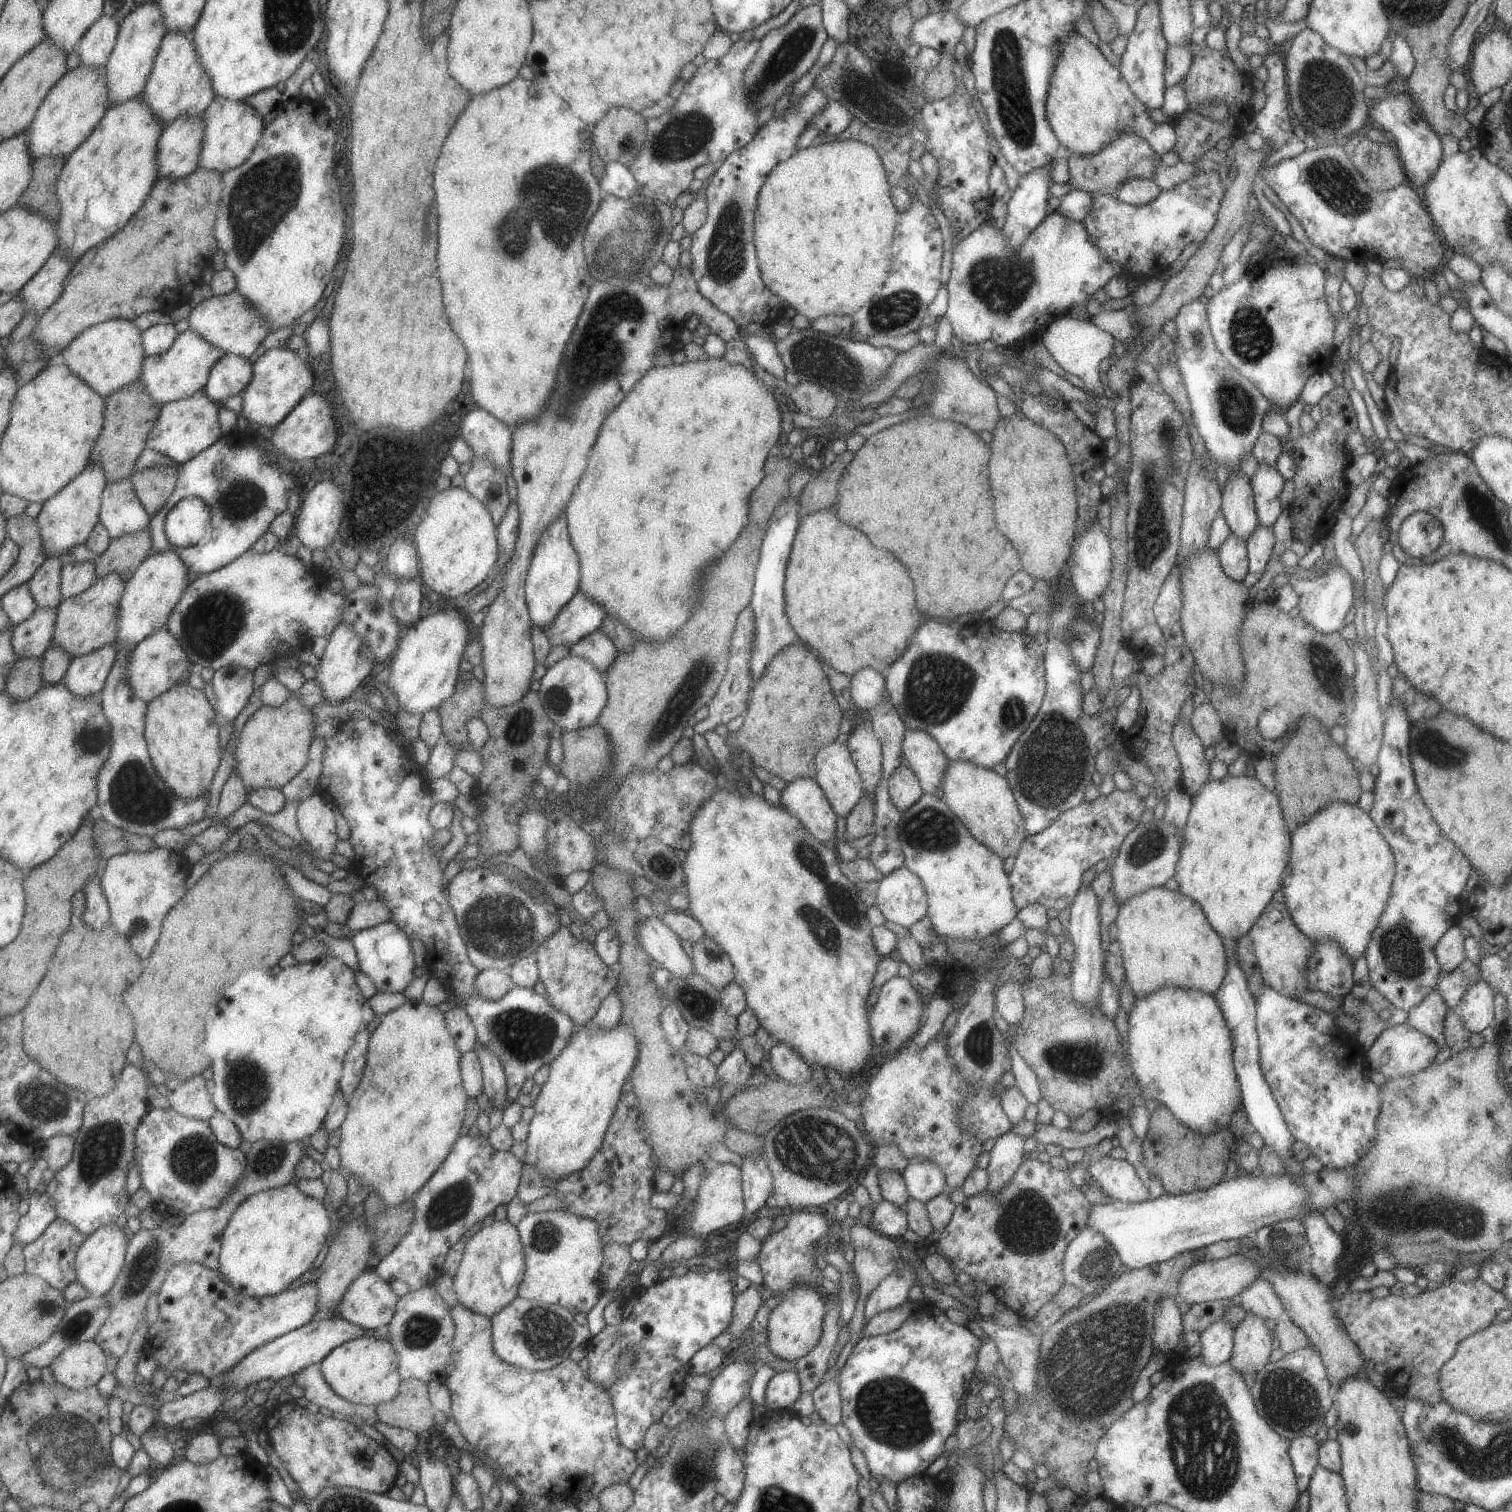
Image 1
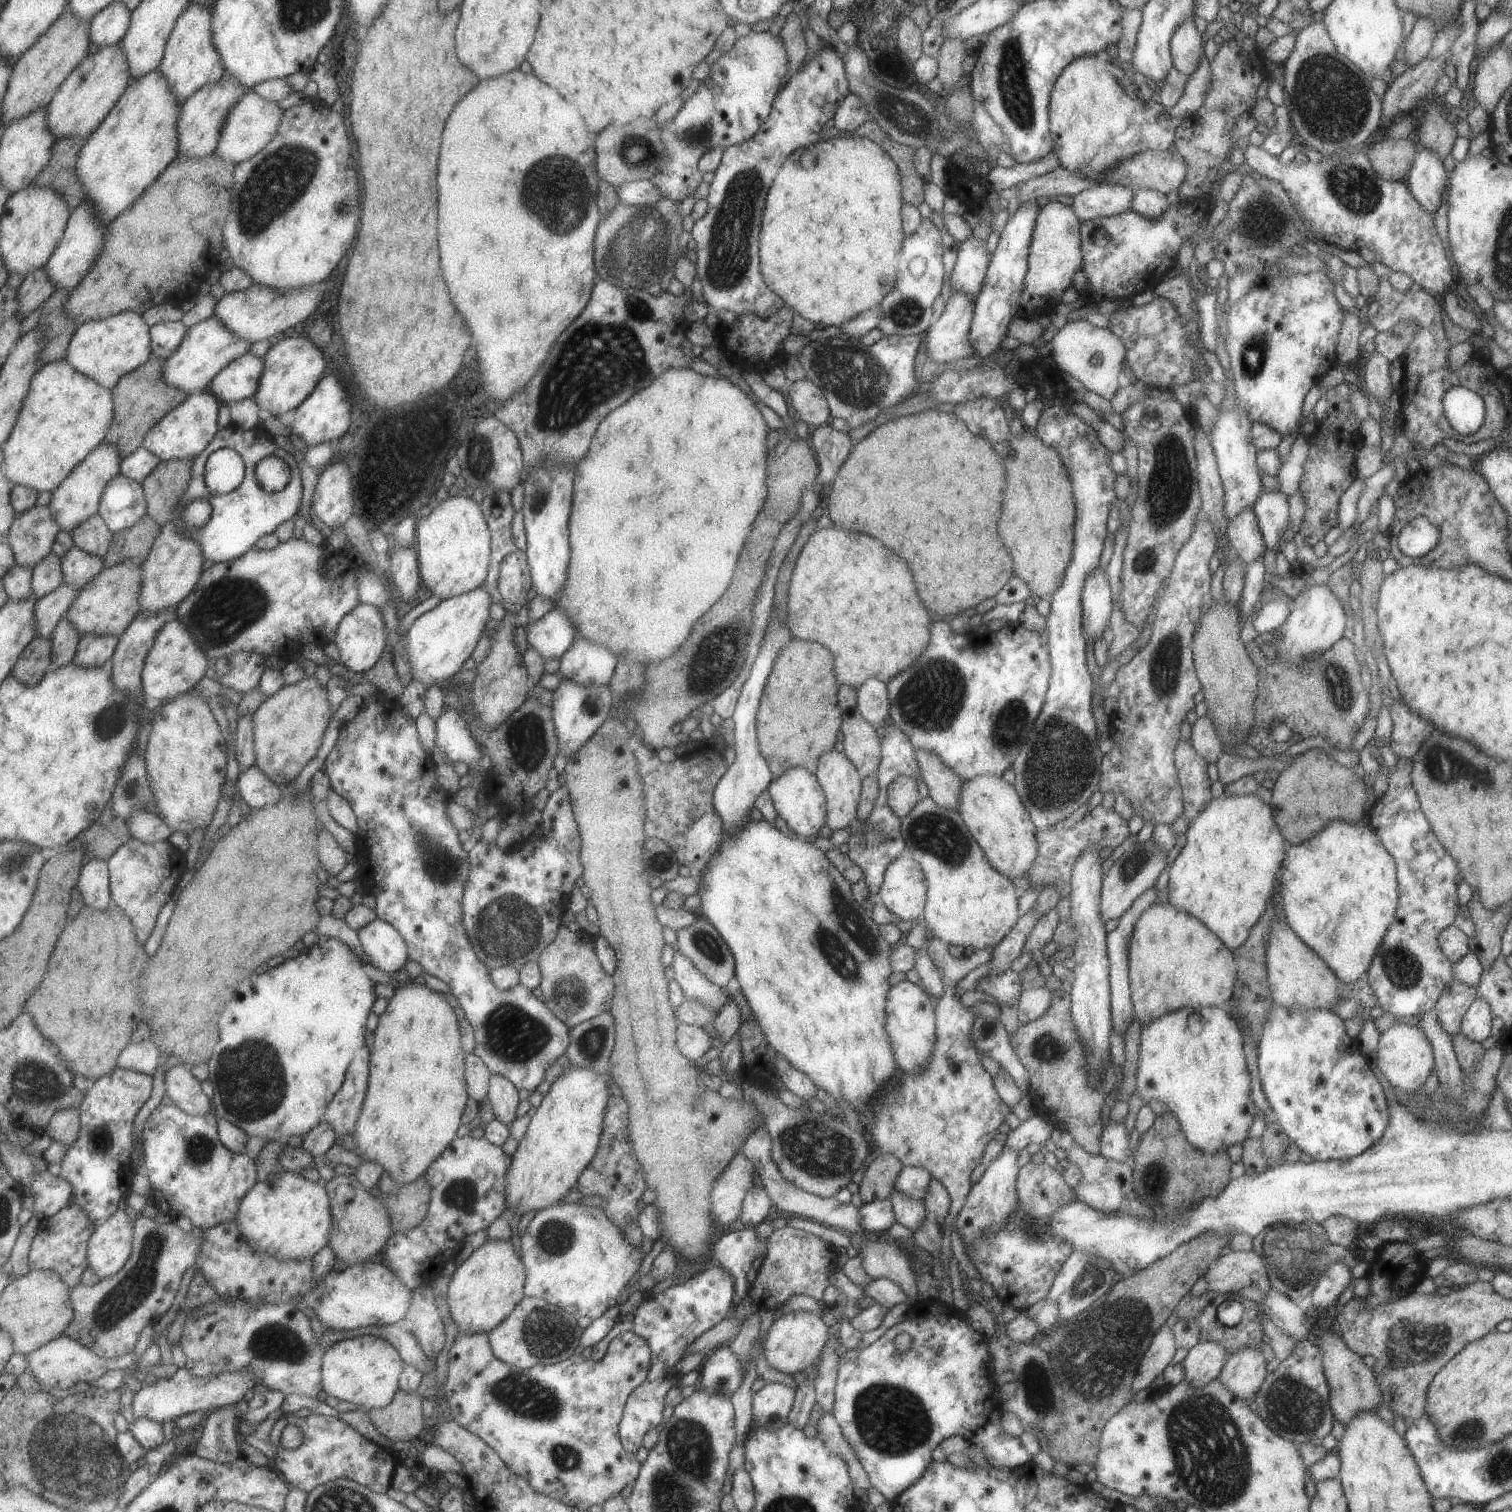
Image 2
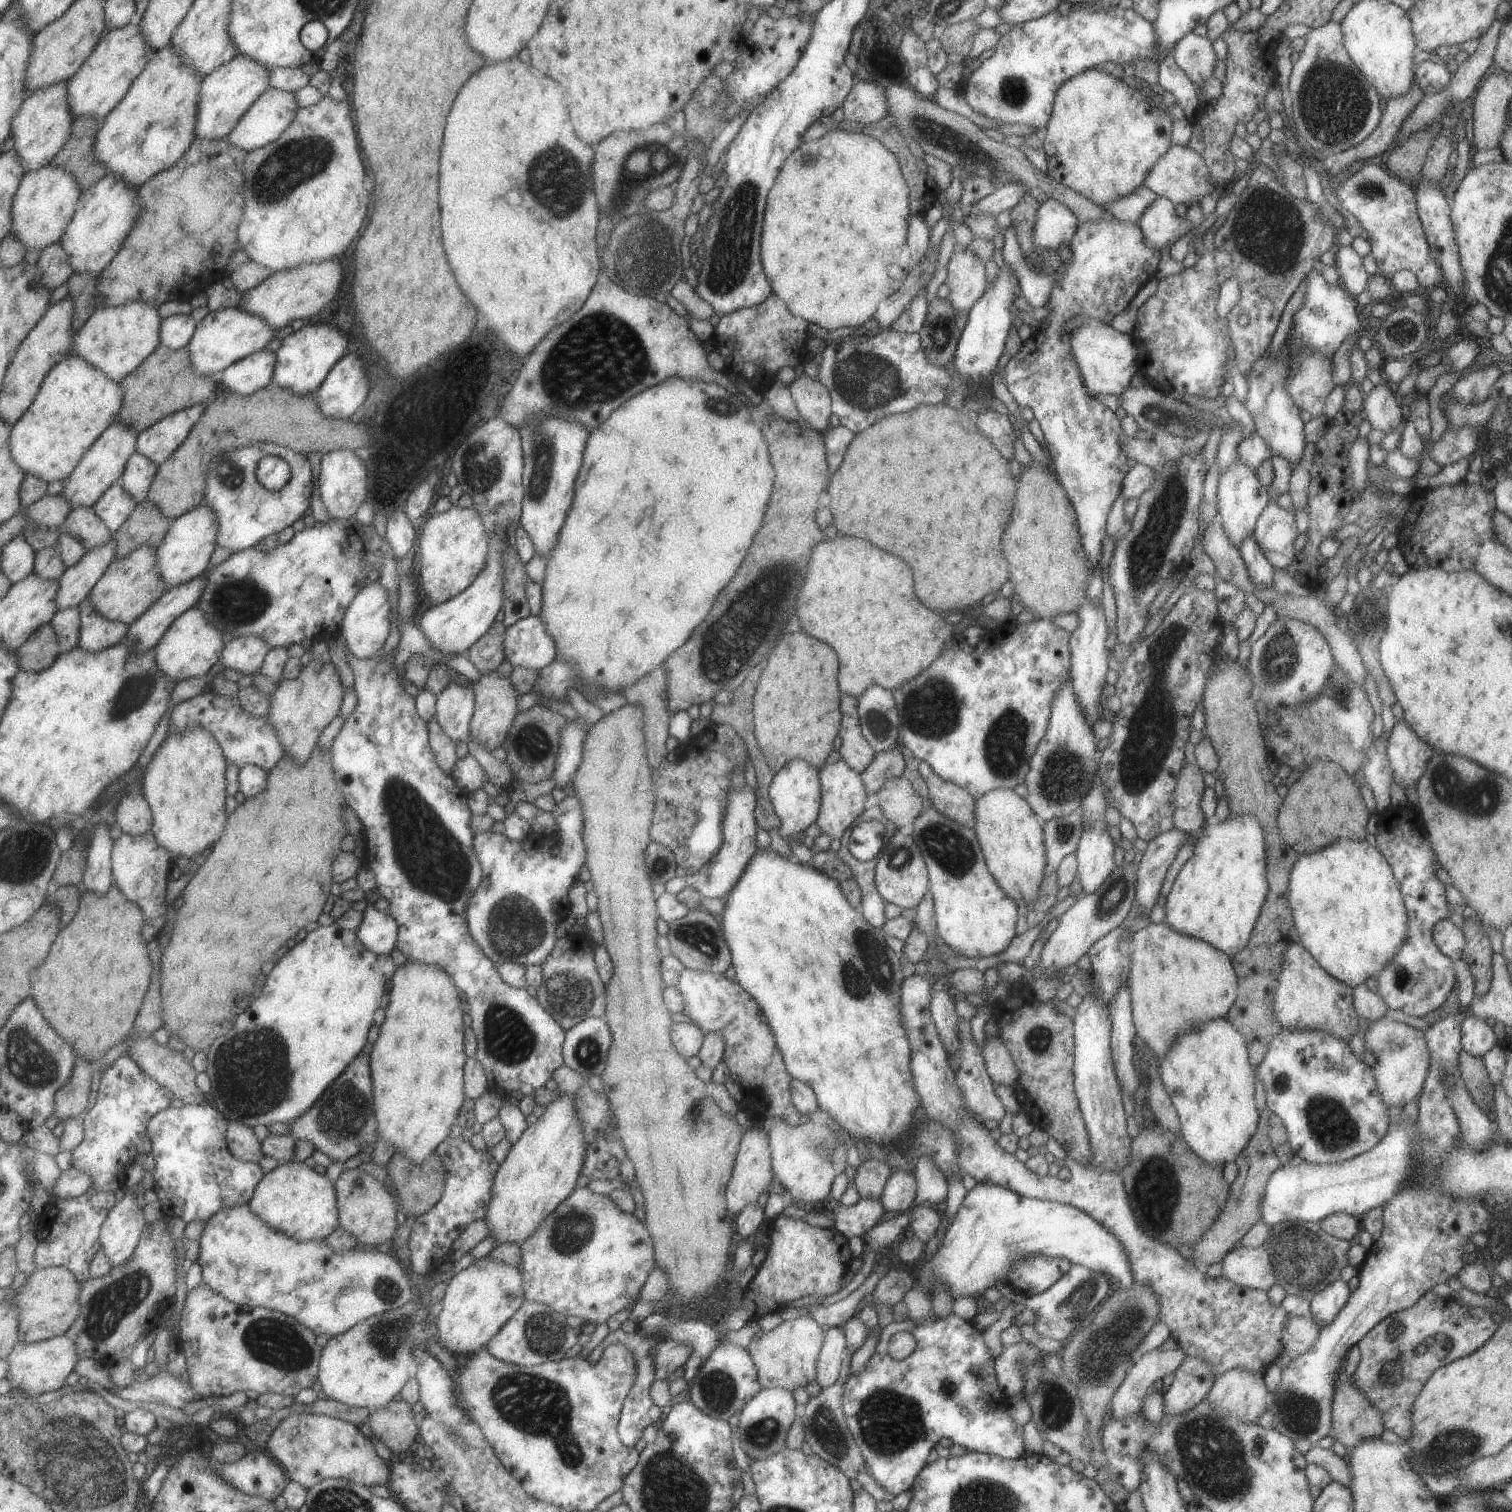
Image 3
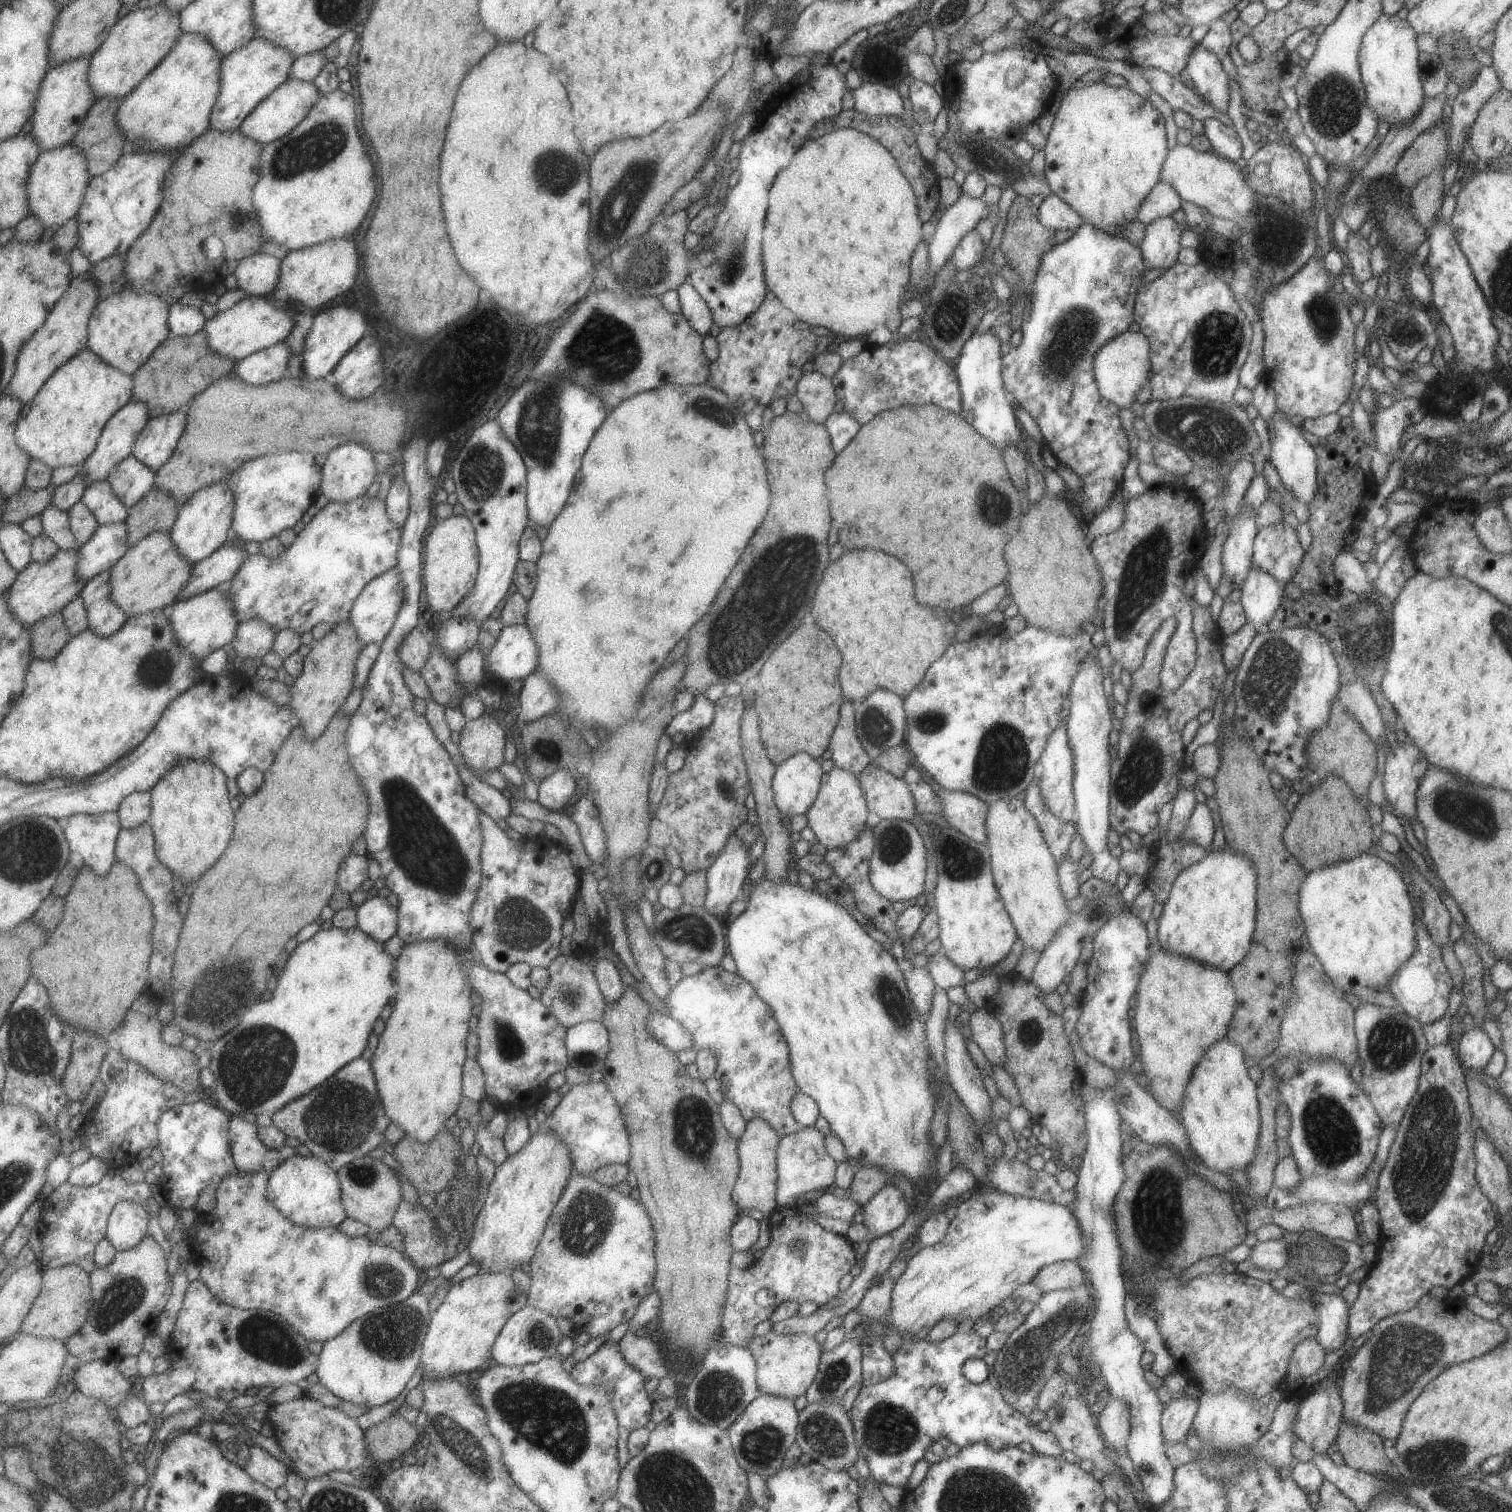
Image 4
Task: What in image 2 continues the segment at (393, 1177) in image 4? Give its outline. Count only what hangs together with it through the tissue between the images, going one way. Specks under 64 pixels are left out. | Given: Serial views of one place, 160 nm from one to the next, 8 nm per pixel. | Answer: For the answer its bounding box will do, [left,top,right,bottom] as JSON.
[323,1175,392,1266]

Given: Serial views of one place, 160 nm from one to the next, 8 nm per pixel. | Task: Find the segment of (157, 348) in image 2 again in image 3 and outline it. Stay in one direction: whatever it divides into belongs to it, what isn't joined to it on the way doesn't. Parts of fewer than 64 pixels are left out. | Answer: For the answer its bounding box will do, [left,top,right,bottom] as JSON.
[160,314,196,349]

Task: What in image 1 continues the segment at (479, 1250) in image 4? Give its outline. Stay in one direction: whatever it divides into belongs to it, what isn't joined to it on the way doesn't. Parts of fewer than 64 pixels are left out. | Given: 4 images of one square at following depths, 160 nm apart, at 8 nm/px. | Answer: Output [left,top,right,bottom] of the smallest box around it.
[522,1024,637,1188]

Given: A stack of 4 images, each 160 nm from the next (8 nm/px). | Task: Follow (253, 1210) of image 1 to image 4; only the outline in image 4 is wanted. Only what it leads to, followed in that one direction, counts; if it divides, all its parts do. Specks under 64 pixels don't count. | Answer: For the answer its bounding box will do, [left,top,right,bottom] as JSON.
[266,1154,346,1228]

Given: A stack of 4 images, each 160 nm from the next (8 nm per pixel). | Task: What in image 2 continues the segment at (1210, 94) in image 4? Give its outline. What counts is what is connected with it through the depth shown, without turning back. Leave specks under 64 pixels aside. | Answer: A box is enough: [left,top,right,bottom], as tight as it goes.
[1169,16,1204,77]

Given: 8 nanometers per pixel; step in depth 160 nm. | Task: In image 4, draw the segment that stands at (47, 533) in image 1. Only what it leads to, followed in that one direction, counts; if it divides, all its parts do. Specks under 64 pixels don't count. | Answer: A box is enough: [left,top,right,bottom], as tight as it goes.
[83,401,150,484]

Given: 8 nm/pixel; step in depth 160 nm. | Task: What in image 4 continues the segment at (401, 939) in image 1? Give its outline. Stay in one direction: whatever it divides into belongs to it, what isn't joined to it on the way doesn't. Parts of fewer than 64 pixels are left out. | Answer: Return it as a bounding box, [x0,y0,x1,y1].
[356,894,396,943]

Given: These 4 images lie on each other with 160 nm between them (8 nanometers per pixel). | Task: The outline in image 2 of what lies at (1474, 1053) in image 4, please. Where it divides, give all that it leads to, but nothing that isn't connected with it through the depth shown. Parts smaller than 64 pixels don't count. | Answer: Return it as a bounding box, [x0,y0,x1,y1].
[1460,998,1493,1043]

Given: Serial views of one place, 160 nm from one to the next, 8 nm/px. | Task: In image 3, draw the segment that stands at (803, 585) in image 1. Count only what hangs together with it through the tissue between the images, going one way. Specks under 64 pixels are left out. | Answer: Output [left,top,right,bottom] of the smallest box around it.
[797,536,966,698]

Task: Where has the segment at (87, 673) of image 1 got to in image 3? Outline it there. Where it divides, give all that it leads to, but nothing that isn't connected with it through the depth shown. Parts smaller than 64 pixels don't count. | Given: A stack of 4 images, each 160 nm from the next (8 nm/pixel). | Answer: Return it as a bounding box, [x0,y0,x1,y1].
[80,595,130,652]

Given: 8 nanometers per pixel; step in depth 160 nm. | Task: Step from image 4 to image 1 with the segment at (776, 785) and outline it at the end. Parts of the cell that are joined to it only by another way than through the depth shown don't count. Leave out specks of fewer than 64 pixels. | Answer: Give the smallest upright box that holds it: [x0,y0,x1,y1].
[779,778,836,845]

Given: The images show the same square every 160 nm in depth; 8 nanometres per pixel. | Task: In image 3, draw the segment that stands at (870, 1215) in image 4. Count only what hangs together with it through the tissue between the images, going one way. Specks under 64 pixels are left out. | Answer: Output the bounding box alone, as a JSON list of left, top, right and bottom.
[878,1170,916,1212]

